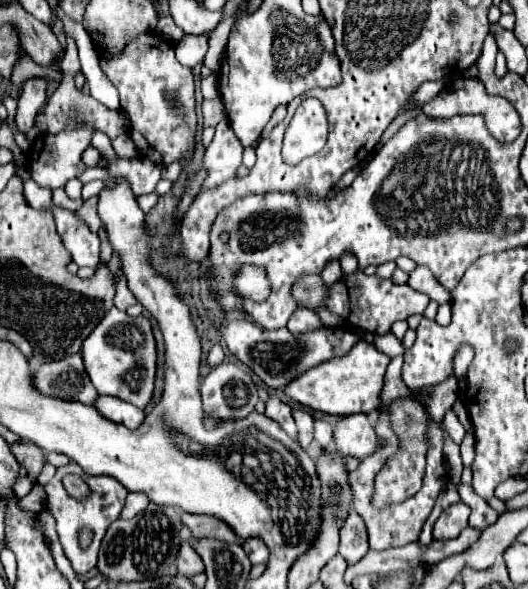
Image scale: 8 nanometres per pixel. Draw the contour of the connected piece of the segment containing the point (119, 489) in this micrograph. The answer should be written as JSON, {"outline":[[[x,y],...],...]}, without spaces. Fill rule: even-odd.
{"outline":[[[71,461],[69,465],[57,469],[55,477],[45,485],[45,491],[47,491],[47,509],[49,509],[51,515],[55,517],[57,535],[59,535],[59,541],[61,541],[61,545],[63,545],[63,551],[65,551],[67,559],[71,561],[71,565],[73,565],[73,569],[75,569],[77,573],[89,573],[89,571],[95,567],[95,563],[97,563],[97,551],[99,551],[99,545],[101,545],[101,539],[103,539],[107,527],[119,517],[119,513],[121,513],[121,509],[123,509],[123,503],[125,503],[125,497],[127,497],[127,489],[125,489],[117,479],[113,479],[113,477],[107,477],[107,475],[99,475],[99,477],[85,475],[85,473],[81,471],[81,467],[77,467],[77,463]],[[67,473],[77,473],[77,475],[85,477],[87,485],[91,487],[91,497],[89,497],[85,503],[75,501],[75,499],[63,489],[61,479],[63,479],[63,475],[67,475]],[[83,527],[87,527],[87,529],[93,531],[93,541],[91,541],[91,545],[89,545],[87,549],[83,549],[83,547],[79,545],[79,531],[81,531]]]}

